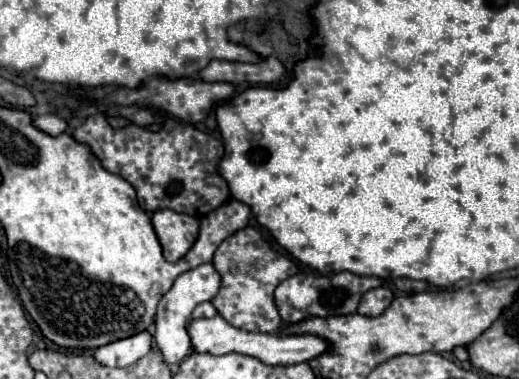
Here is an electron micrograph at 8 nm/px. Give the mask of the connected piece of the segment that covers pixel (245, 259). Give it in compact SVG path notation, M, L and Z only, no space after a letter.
M244 227L220 243L212 263L222 277L220 291L212 299L218 315L222 315L236 329L254 333L276 333L282 327L282 319L274 305L272 293L280 281L298 273L294 261L274 253L270 243L264 241L258 229Z

